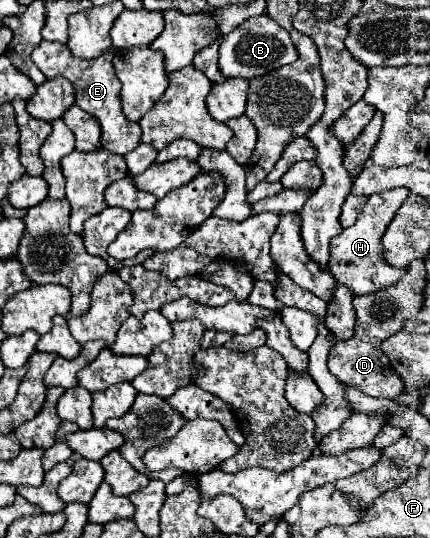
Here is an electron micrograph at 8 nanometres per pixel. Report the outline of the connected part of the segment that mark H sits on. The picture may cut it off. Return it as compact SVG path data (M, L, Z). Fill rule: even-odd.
M407 188L385 190L385 192L369 196L357 222L353 226L345 228L339 236L335 236L331 240L331 260L329 260L327 270L333 274L333 278L337 282L351 288L357 296L365 296L365 294L389 288L405 276L405 270L383 264L383 260L381 260L381 236L385 234L389 222L393 220L399 206L407 200L407 196L409 196Z

